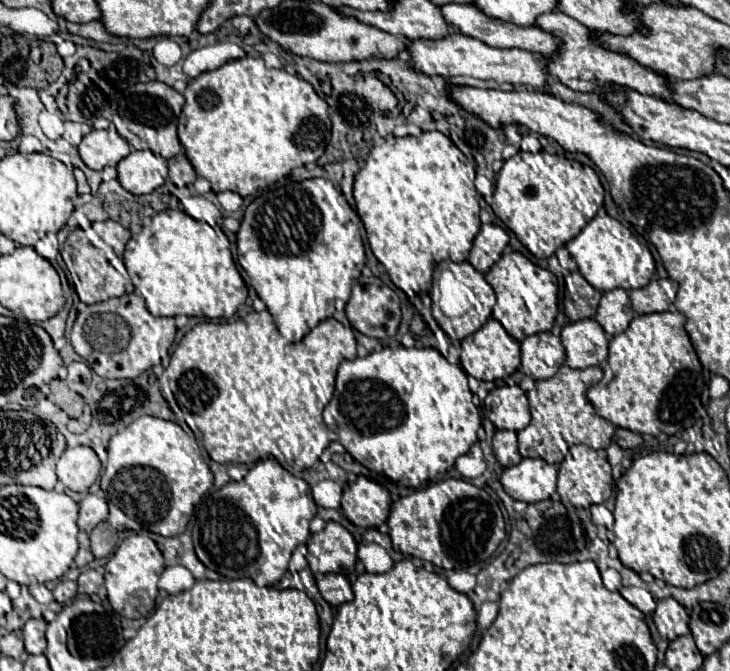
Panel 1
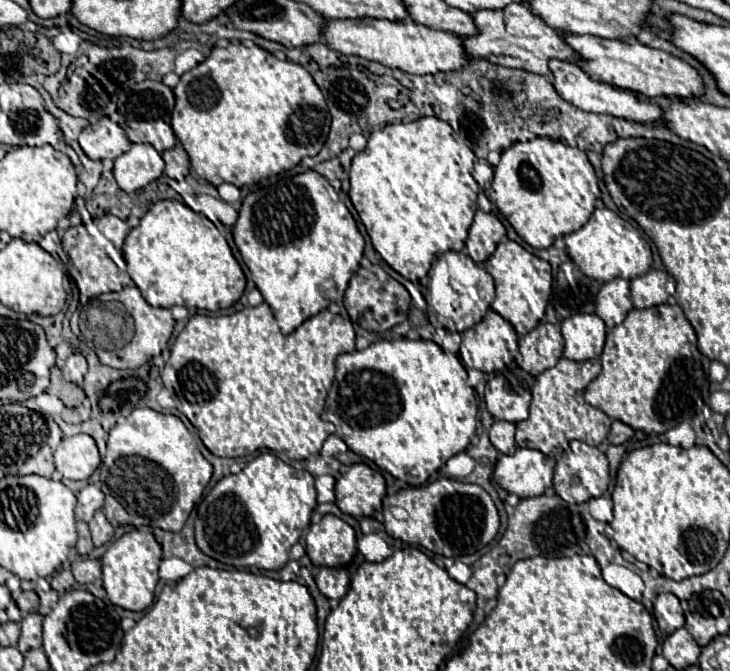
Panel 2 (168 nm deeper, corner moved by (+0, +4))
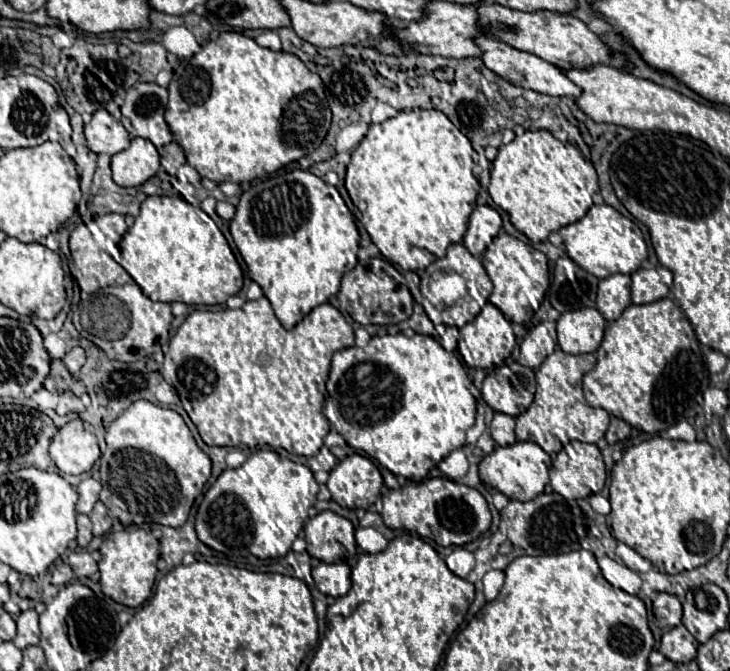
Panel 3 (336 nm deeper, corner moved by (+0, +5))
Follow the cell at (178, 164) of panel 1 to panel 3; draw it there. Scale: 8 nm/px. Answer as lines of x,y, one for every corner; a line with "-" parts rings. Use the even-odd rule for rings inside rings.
175,141
167,143
165,147
161,147
161,149
159,149
159,153
161,153
161,167
163,167
169,175
175,175
175,173
177,173
177,169
185,163
183,149
181,149

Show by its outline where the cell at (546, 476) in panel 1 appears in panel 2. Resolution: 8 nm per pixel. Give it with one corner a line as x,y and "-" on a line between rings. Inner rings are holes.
517,448
511,456
499,456
495,466
495,480
501,488
519,498
543,494
553,486
555,460
531,448

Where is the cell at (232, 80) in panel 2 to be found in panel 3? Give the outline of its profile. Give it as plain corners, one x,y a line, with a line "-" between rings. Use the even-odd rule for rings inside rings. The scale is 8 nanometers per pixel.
225,31
221,33
217,39
207,41
199,53
195,53
191,59
181,61
179,69
175,69
173,79
169,83
169,103
165,109
165,121
173,133
173,139
183,147
183,151
187,151
187,163
191,167
195,167
199,171
201,177
207,177
215,183
223,183
223,181
231,181
231,183
241,183
241,181
251,181
255,177
267,175
277,171
279,167
285,167
289,163
295,163
297,159
313,153
315,149
319,149
319,145
323,143
329,125
331,125
331,109
325,107
325,91
323,91
323,83
319,79
317,73
309,71
307,65
293,53
285,53
285,51
271,51
265,47
259,47
253,39
235,33
235,31

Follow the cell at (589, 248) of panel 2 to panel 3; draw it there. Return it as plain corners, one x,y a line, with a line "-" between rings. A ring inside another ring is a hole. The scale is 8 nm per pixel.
607,203
593,205
585,213
583,219
561,227
559,233
563,237
567,255
581,269
585,269
587,273
591,273
599,279
605,279
605,277
615,275
615,273
631,275
647,259
647,245
645,245
641,229

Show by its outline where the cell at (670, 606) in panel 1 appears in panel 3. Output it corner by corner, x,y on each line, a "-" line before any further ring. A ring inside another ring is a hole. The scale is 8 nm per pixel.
659,593
653,601
653,615
657,619
657,627
661,627
663,631
677,627
683,615
679,599
669,593

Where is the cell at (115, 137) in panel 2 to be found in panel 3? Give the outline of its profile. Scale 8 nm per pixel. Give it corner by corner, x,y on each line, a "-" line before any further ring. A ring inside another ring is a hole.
99,109
93,113
93,119
89,125
85,125
85,137
87,137
87,147
93,153
105,153
105,155
115,155
131,143
129,133
117,121
109,111

